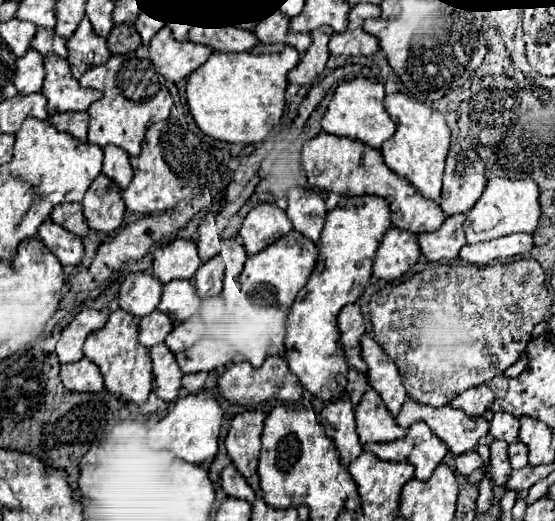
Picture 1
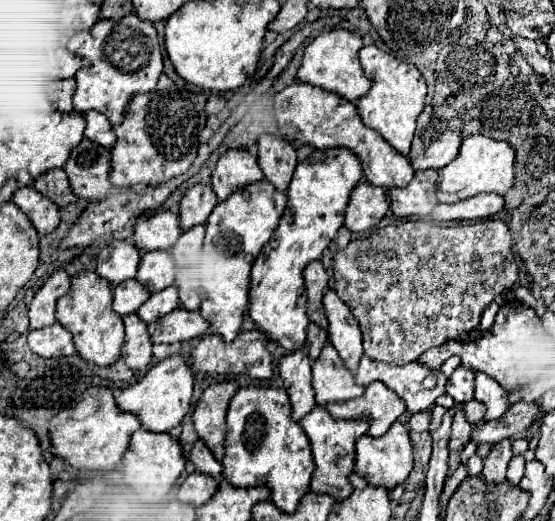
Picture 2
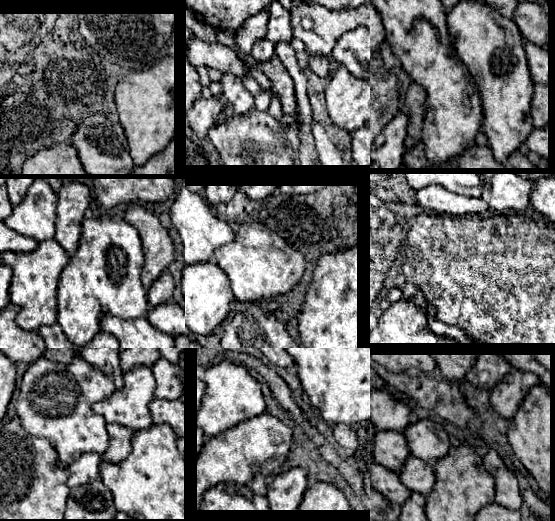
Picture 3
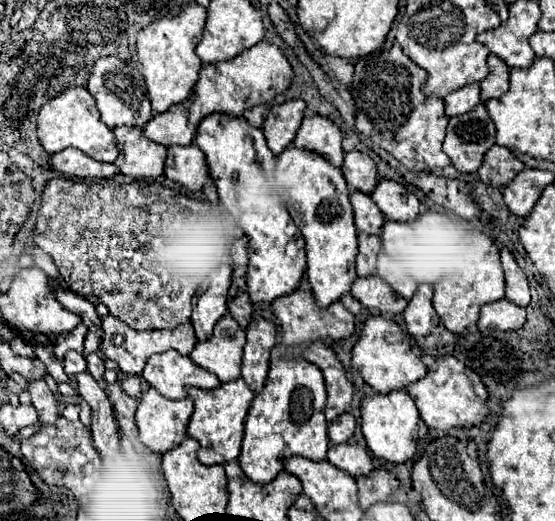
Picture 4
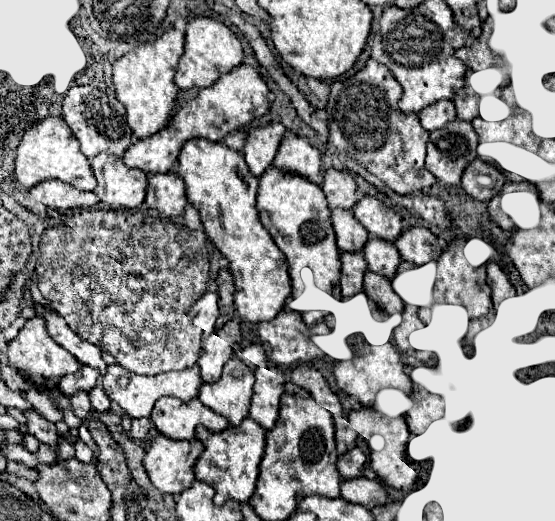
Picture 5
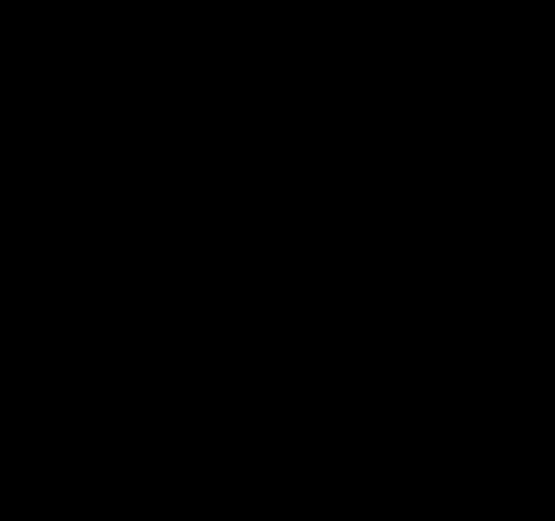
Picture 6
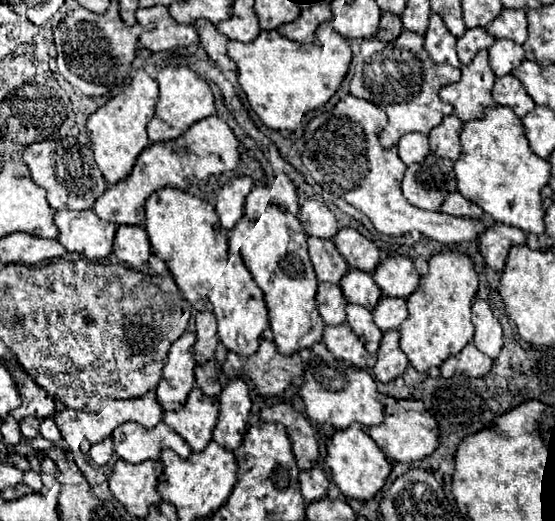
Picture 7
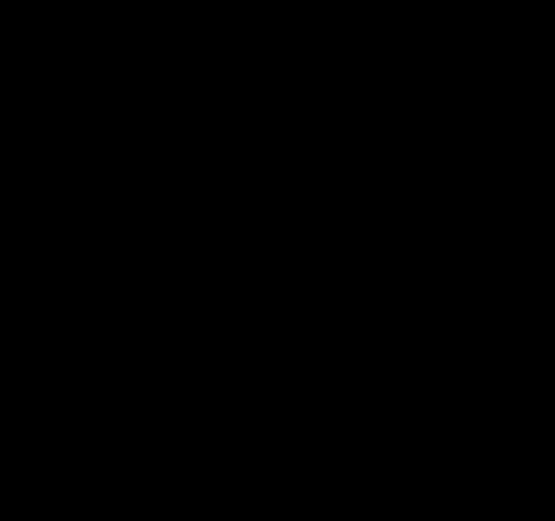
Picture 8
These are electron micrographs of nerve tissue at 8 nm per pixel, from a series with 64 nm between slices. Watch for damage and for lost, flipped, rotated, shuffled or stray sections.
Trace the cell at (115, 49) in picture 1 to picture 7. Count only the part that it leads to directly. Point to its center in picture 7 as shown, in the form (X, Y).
(391, 26)

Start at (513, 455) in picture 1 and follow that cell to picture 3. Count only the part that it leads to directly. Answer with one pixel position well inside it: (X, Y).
(263, 51)

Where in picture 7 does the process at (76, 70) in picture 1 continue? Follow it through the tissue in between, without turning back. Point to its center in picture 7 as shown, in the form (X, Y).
(441, 45)

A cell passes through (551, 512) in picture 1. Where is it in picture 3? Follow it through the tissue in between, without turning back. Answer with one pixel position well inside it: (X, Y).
(235, 92)

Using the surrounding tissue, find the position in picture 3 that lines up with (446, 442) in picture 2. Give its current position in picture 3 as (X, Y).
(294, 85)

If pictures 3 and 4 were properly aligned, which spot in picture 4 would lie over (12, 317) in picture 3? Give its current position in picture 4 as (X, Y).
(194, 452)

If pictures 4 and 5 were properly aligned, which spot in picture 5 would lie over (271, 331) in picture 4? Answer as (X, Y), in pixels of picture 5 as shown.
(261, 355)

